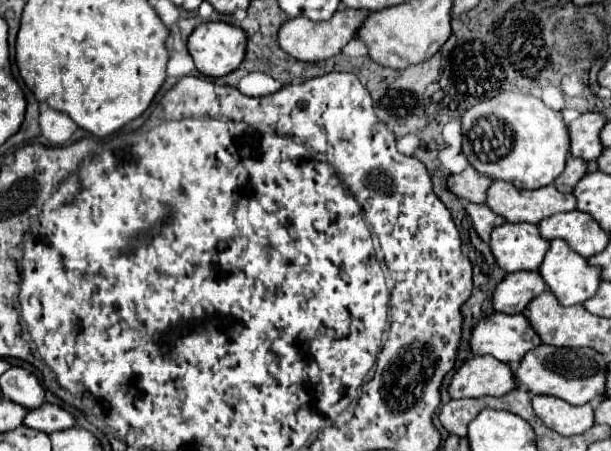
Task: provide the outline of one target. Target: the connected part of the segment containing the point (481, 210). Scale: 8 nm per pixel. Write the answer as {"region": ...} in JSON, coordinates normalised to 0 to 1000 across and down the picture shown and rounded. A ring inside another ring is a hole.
{"region":[[[761,450],[761,468],[764,468],[764,477],[771,481],[774,508],[781,512],[781,521],[784,521],[791,534],[800,534],[800,517],[804,517],[810,503],[817,503],[817,499],[827,494],[827,486],[807,477],[797,455]]]}

